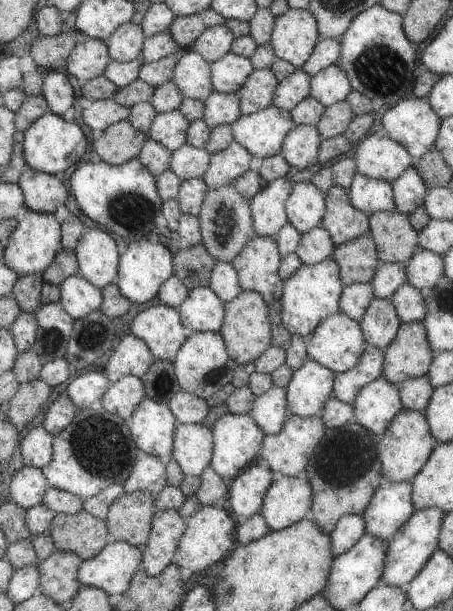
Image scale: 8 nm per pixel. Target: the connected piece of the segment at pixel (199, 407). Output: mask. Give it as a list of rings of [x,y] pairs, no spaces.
[[[181,390],[173,394],[166,405],[177,423],[200,423],[209,412],[205,399]]]

